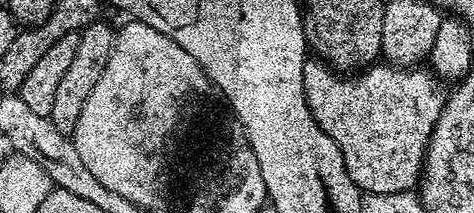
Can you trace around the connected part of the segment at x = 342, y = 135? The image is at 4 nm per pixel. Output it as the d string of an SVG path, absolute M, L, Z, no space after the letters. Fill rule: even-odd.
M306 59L303 66L303 94L315 122L339 146L345 169L365 194L395 194L418 187L423 175L426 148L446 97L433 72L421 66L394 66L377 62L360 74L338 75L324 60Z

